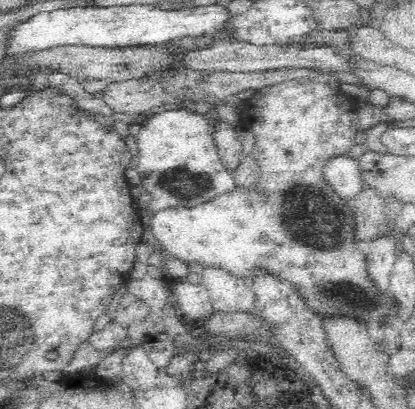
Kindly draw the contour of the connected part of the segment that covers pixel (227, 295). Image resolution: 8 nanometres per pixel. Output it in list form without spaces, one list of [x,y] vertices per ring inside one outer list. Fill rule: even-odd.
[[[206,270],[201,278],[201,284],[210,294],[214,294],[214,308],[220,312],[254,312],[250,306],[256,302],[255,292],[252,296],[244,296],[246,284],[235,276],[230,276],[225,270]],[[236,300],[236,302],[222,302]]]

